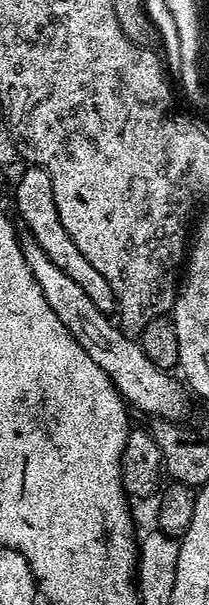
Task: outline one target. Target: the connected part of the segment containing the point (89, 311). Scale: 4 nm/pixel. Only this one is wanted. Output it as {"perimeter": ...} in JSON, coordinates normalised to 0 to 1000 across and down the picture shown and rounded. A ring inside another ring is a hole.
{"perimeter":[[[115,397],[105,407],[120,435],[139,435],[158,461],[177,461],[196,488],[215,488],[215,501],[254,507],[254,521],[273,521],[273,527],[311,534],[349,560],[368,560],[368,567],[407,574],[407,587],[426,587],[426,593],[445,593],[445,600],[464,600],[464,607],[483,607],[483,613],[522,620],[531,631],[569,641],[569,651],[632,671],[646,668],[684,681],[713,683],[718,691],[871,698],[890,691],[876,688],[914,676],[919,663],[880,631],[804,612],[742,605],[727,593],[694,587],[670,565],[641,555],[603,557],[531,532],[536,526],[488,517],[464,501],[445,501],[426,488],[407,488],[407,479],[354,461],[330,461],[330,455],[311,455],[311,448],[292,448],[292,441],[273,441],[273,435],[234,428],[234,421],[215,421],[215,415],[167,397]]]}

